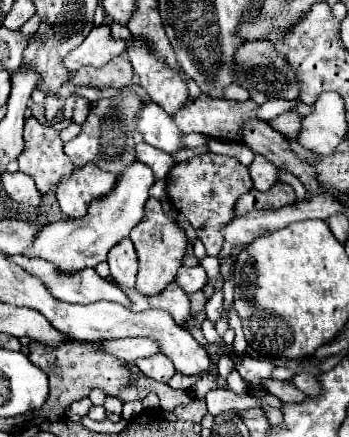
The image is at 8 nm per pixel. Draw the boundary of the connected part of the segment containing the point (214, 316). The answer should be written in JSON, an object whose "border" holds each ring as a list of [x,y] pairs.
{"border":[[[216,290],[205,305],[207,319],[216,323],[223,314],[223,292]]]}

